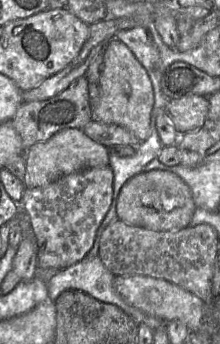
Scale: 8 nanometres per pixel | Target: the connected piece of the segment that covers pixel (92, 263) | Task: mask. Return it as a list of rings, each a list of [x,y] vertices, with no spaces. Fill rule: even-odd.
[[[98,256],[83,259],[79,263],[57,271],[50,279],[46,281],[48,298],[52,301],[55,301],[60,296],[60,294],[66,290],[81,290],[101,302],[114,304],[120,307],[126,314],[134,318],[136,322],[143,323],[143,319],[146,314],[139,309],[127,304],[122,299],[114,287],[114,279],[115,275],[106,268]]]

